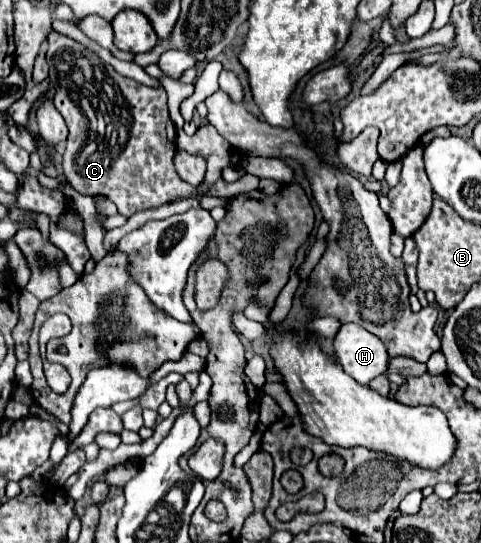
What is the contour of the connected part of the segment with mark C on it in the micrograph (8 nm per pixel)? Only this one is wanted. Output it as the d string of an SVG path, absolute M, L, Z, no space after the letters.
M49 32L47 42L49 42L49 48L47 48L49 80L55 88L53 102L69 128L67 148L63 154L63 170L65 170L67 182L79 194L107 196L111 202L115 202L119 214L123 214L125 218L133 216L139 210L167 204L175 198L199 196L201 192L195 192L191 184L183 182L173 166L173 156L177 152L175 148L177 132L175 132L175 124L169 118L165 90L151 88L117 74L113 66L101 62L101 58L95 52L91 52L83 44L63 34Z

